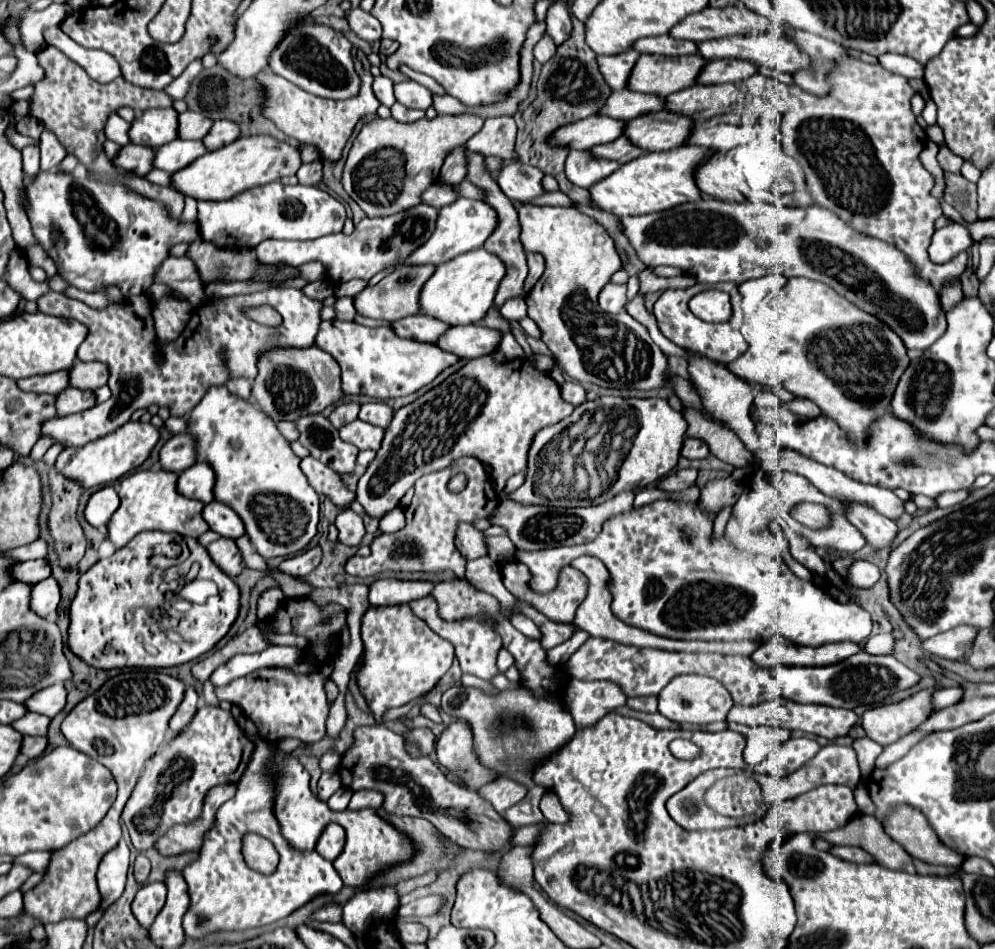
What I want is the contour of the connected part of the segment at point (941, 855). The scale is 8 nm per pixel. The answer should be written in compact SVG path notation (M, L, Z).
M900 806L884 821L884 830L890 838L902 844L914 858L930 864L944 864L958 868L964 860L960 854L946 848L924 816L910 806Z

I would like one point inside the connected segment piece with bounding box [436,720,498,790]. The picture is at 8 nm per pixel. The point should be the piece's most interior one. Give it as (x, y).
(454, 749)

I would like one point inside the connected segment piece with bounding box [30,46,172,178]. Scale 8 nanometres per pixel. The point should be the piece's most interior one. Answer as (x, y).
(70, 104)

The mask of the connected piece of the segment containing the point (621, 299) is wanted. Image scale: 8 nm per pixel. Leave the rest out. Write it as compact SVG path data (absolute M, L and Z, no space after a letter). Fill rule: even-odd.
M608 282L598 294L598 302L604 312L610 312L610 314L620 312L626 304L626 284Z

